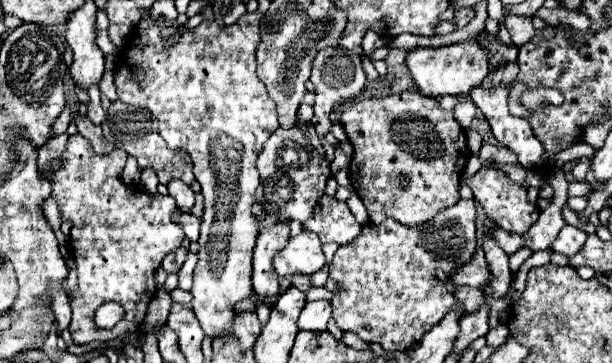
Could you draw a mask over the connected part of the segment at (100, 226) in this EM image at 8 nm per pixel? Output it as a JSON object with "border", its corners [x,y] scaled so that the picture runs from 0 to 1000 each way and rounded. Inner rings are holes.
{"border":[[[124,369],[124,391],[108,397],[108,419],[101,424],[101,452],[95,468],[75,479],[72,490],[85,507],[85,545],[95,556],[98,606],[114,612],[114,672],[118,705],[127,733],[127,793],[111,810],[118,848],[114,915],[118,937],[127,953],[147,942],[173,942],[209,915],[222,915],[232,904],[239,876],[239,843],[255,810],[255,738],[265,727],[268,705],[288,683],[294,683],[301,661],[301,639],[291,617],[281,612],[281,590],[288,584],[288,556],[281,540],[242,534],[232,512],[209,512],[199,501],[199,463],[206,452],[209,424],[203,413],[183,413],[176,424],[157,424],[137,375]],[[170,832],[193,832],[203,848],[203,876],[183,904],[167,909],[154,898],[154,860]]]}

